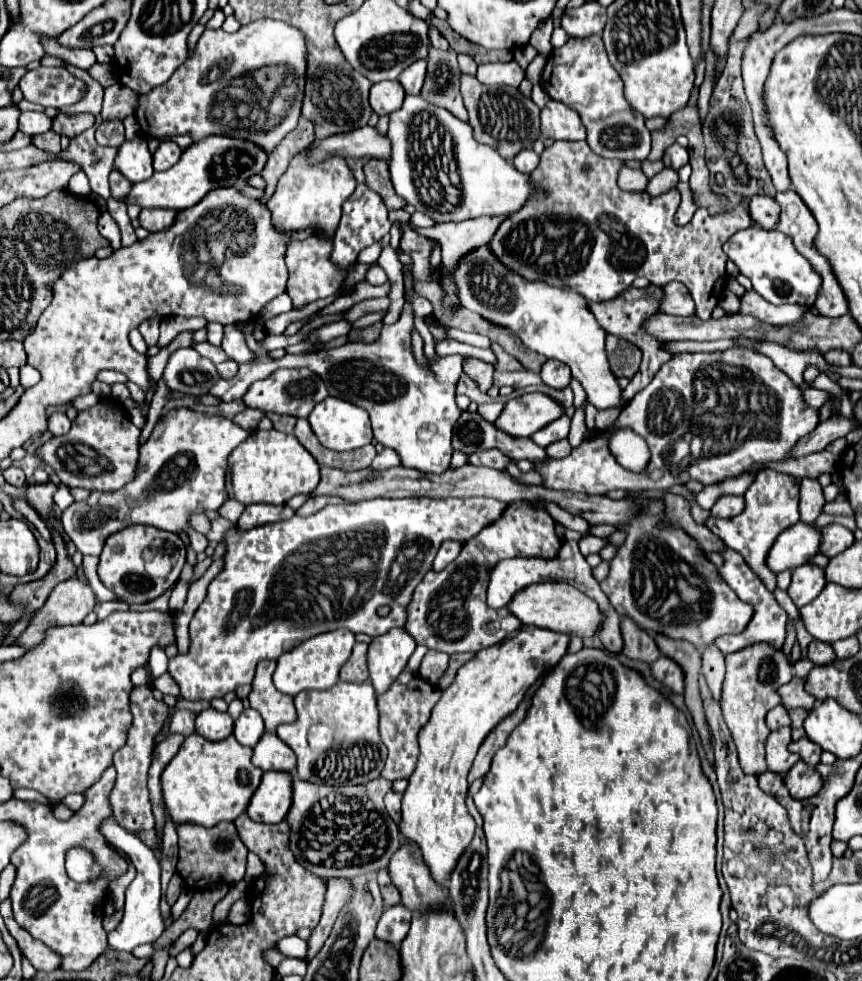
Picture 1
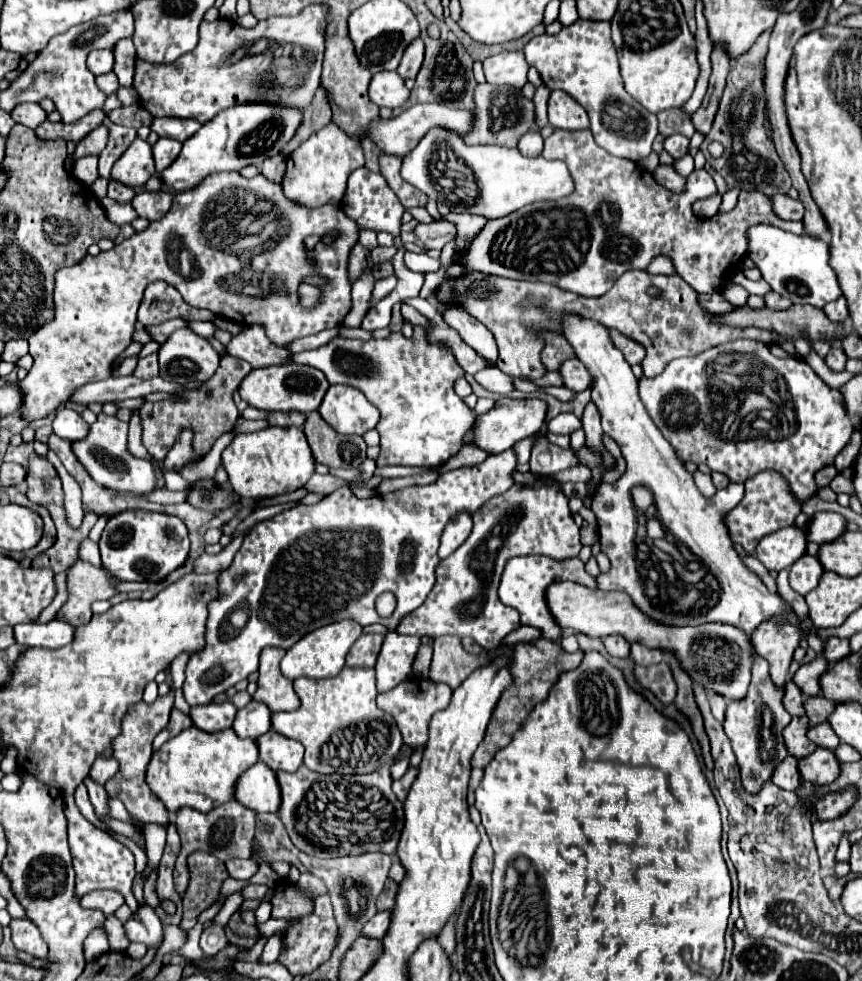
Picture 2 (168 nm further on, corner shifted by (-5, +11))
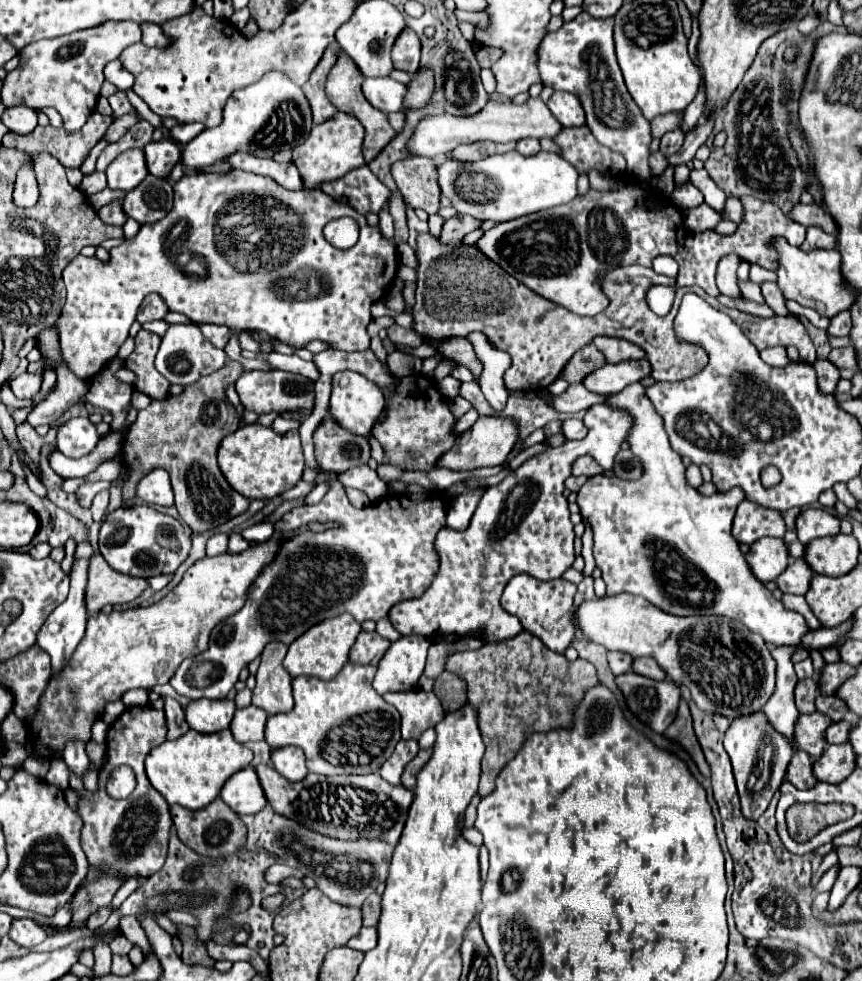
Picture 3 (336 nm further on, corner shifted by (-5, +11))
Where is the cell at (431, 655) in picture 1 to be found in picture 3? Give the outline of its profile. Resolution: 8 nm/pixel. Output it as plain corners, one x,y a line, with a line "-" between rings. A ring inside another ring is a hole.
527,631
503,643
483,643
477,651
451,653
445,661
445,671
455,673
467,683
467,699
479,709
479,729
485,743
479,785
481,797
493,791
501,767
519,751
527,735
571,727
579,697
583,697
587,687
597,683
595,667
589,661
567,661
565,655
549,651
541,639

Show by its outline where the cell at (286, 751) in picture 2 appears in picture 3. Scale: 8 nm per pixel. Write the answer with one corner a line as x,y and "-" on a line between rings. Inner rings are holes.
295,745
271,749
271,761
273,761
275,769
277,769
285,779
299,781
299,779
303,779
303,777
307,775
303,749
295,747

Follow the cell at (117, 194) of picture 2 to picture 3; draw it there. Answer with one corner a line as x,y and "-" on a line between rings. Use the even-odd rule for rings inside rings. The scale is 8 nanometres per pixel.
115,199
111,203
107,203
105,207
101,207
99,211
99,217
107,223
107,225
123,225
127,221
127,215
123,211
123,205
121,205
121,199

